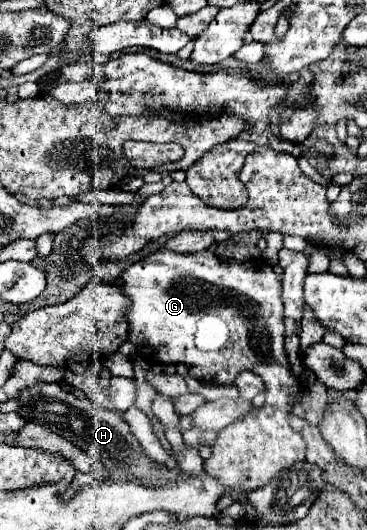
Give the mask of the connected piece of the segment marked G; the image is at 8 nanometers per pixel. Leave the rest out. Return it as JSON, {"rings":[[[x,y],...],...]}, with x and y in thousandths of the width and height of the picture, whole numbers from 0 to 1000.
{"rings":[[[436,468],[420,479],[354,498],[327,517],[322,532],[338,558],[354,566],[338,596],[349,604],[349,642],[371,657],[387,660],[392,649],[392,657],[409,660],[409,672],[420,672],[436,687],[507,687],[518,709],[550,721],[583,717],[594,725],[632,725],[659,698],[687,698],[725,725],[719,766],[681,774],[676,785],[659,785],[594,815],[594,826],[578,842],[578,864],[556,872],[561,894],[638,928],[687,928],[730,913],[763,887],[828,868],[828,826],[817,815],[790,808],[785,785],[796,762],[834,736],[834,725],[801,709],[774,660],[768,540],[730,494],[599,491],[578,472],[490,479],[458,468]]]}

